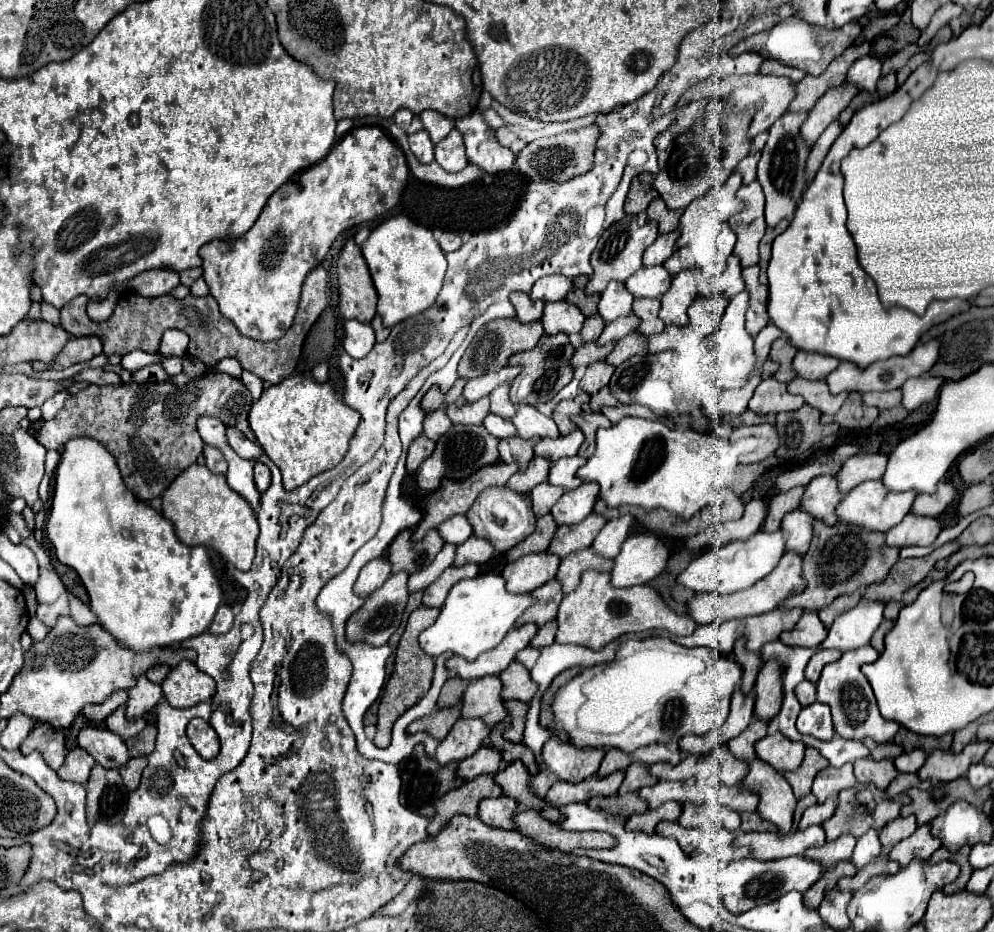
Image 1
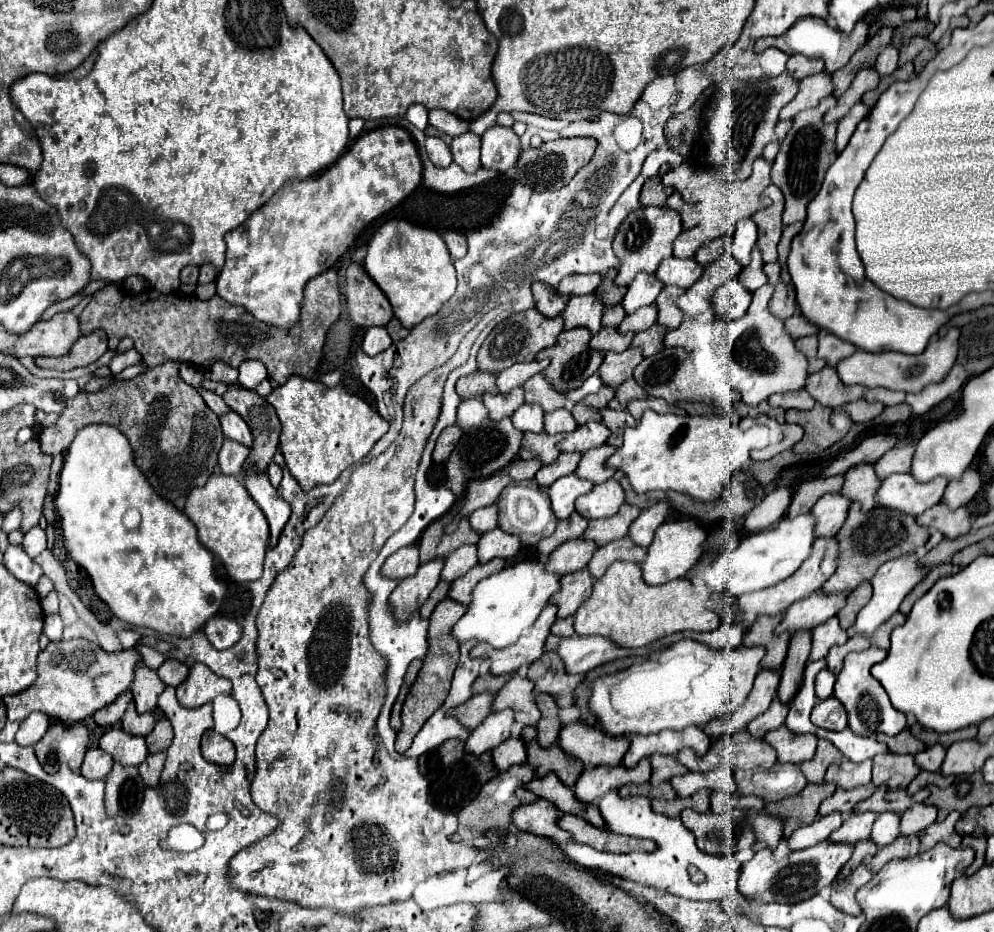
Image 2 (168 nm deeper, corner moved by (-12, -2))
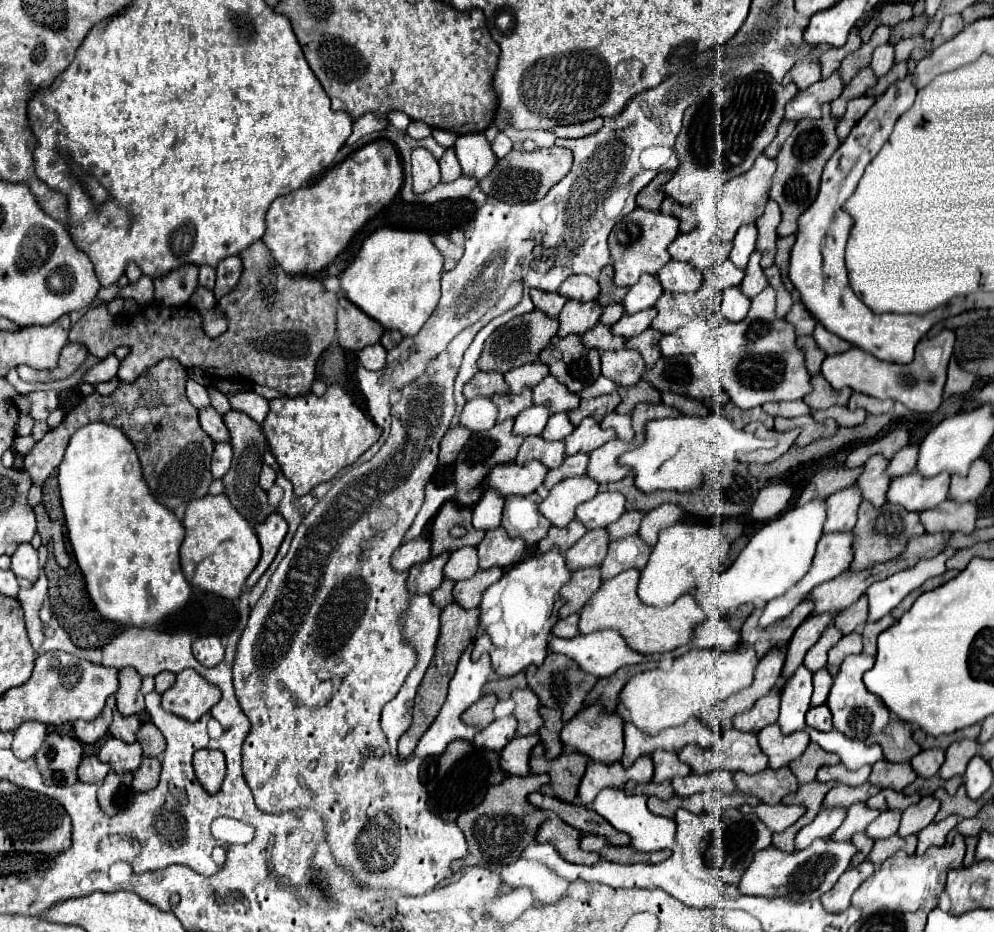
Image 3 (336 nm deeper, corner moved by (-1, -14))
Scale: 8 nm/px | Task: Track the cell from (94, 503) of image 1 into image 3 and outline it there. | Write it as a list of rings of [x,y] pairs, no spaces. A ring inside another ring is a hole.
[[[89,423],[77,429],[59,465],[59,491],[69,541],[85,575],[87,593],[101,617],[119,625],[155,625],[189,601],[191,585],[179,565],[179,547],[185,535],[183,525],[173,511],[151,495],[143,479],[137,451],[123,431],[107,423]]]

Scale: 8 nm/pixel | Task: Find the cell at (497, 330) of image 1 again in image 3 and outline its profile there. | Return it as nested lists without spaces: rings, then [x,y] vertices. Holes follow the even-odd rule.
[[[535,309],[527,315],[515,317],[509,323],[505,323],[503,327],[499,327],[487,341],[485,341],[485,351],[481,353],[479,359],[479,369],[481,371],[511,371],[519,365],[525,363],[533,363],[539,361],[539,353],[551,343],[551,337],[557,333],[559,329],[559,321],[555,317],[545,315],[543,311]]]

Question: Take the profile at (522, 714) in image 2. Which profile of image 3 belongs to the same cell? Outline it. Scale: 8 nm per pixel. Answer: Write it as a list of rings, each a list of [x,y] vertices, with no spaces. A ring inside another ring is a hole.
[[[527,687],[527,689],[515,689],[513,695],[511,695],[517,703],[515,707],[515,717],[519,721],[519,727],[517,727],[517,733],[519,735],[533,735],[541,729],[543,725],[543,719],[539,715],[539,699],[537,695]]]

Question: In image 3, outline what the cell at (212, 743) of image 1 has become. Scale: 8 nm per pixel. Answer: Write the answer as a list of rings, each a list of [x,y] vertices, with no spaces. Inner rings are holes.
[[[201,749],[193,757],[195,775],[201,783],[201,787],[215,795],[221,789],[223,777],[225,777],[225,757],[217,749]]]

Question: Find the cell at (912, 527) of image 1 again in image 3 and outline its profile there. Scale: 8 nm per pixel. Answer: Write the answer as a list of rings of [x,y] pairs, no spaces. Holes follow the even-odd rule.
[[[945,499],[941,505],[933,509],[925,509],[921,513],[921,523],[925,523],[927,533],[937,533],[937,531],[961,531],[961,533],[971,533],[975,529],[977,521],[977,503],[957,503],[953,499]]]

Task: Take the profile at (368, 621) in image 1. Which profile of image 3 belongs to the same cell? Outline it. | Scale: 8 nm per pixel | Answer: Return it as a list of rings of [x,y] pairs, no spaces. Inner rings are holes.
[[[441,553],[437,557],[431,557],[425,563],[417,563],[409,571],[409,591],[421,595],[421,593],[431,593],[435,587],[441,585],[443,581],[443,567],[449,559],[449,553]]]

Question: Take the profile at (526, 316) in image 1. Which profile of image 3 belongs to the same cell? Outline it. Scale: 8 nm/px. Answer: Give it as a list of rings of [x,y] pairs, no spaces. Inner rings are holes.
[[[531,289],[531,299],[535,303],[537,309],[547,311],[549,317],[557,317],[563,309],[563,305],[567,303],[567,297],[559,295],[559,293],[547,293],[541,289]]]

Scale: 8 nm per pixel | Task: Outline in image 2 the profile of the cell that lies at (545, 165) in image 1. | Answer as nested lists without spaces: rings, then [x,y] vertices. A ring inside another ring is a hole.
[[[572,137],[572,139],[556,139],[556,141],[542,143],[538,149],[524,149],[516,163],[516,179],[522,185],[540,191],[560,189],[554,185],[566,185],[584,165],[588,165],[596,151],[596,145],[598,145],[596,139],[592,137]]]

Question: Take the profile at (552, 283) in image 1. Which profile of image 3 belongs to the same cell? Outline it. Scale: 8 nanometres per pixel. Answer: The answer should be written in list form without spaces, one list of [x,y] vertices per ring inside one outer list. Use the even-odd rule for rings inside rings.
[[[571,275],[559,287],[561,295],[565,295],[567,299],[577,299],[581,303],[597,299],[599,291],[601,291],[601,287],[599,287],[597,279],[593,279],[589,275]]]

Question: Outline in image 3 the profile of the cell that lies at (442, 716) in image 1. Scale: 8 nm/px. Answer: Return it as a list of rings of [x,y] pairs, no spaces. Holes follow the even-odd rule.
[[[483,695],[477,703],[473,703],[473,707],[469,707],[469,711],[465,711],[463,719],[469,725],[477,725],[479,729],[485,729],[487,725],[491,725],[495,721],[493,715],[493,707],[497,705],[497,695]]]

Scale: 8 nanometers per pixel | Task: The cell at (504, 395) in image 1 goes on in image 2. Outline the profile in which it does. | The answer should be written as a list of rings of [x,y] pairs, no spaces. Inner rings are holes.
[[[542,373],[530,377],[522,385],[522,389],[524,389],[524,403],[540,405],[544,413],[554,411],[554,409],[562,407],[562,403],[564,403],[564,395],[560,395],[558,391],[552,391],[552,387],[548,387],[548,383],[544,383]]]

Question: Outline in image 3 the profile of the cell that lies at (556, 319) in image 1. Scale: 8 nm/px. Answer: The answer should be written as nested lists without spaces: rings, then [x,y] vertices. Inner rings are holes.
[[[569,299],[563,307],[563,311],[559,313],[559,323],[561,323],[559,337],[565,337],[569,333],[583,335],[587,329],[591,329],[599,323],[601,313],[603,313],[603,307],[597,301],[577,303],[577,301]]]

